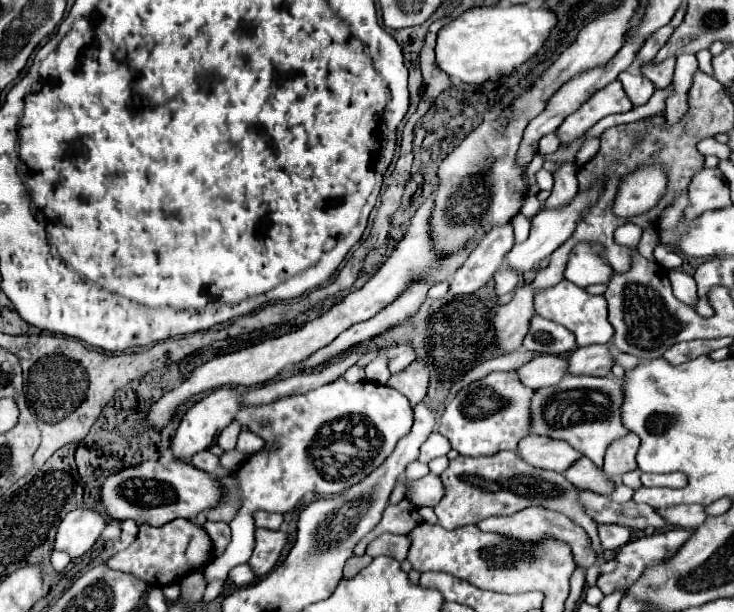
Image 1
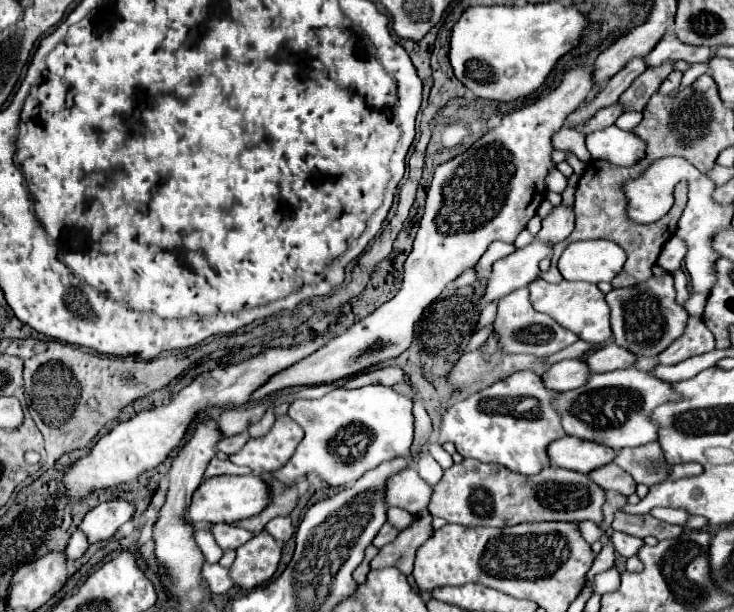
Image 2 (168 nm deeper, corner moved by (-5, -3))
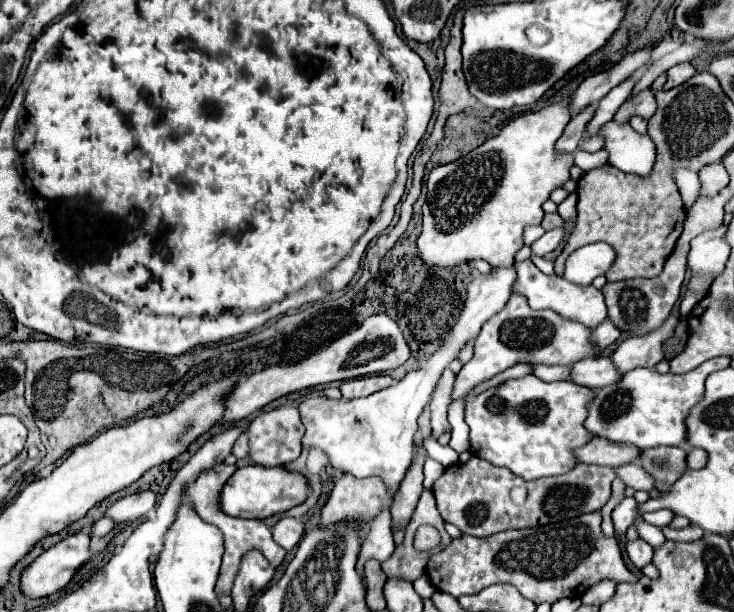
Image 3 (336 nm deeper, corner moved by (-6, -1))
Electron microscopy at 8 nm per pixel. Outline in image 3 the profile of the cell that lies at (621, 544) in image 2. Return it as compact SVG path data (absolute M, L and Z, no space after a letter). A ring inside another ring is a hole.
M641 538L635 542L627 542L627 554L629 554L631 562L635 564L635 568L639 568L639 570L653 560L653 548Z

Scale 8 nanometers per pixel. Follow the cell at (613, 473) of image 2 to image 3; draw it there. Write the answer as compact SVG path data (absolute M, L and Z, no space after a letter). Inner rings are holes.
M625 464L625 466L617 468L615 472L617 472L617 476L619 476L627 486L631 486L631 488L635 488L635 490L647 490L647 492L649 492L649 490L655 488L653 476L649 476L639 464Z

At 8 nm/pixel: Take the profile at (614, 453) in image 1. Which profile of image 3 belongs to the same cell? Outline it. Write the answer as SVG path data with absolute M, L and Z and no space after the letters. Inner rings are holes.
M659 446L659 448L643 450L641 458L639 458L639 464L655 478L657 490L667 492L687 470L685 458L687 458L685 448Z

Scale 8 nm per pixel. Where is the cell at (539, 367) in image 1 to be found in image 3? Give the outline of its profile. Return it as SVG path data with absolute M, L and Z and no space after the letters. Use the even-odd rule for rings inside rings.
M593 356L573 364L571 376L573 376L573 382L583 384L587 388L605 388L621 380L617 366L607 356Z

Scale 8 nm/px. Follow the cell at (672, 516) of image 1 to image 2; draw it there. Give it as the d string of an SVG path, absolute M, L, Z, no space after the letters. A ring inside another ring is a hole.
M654 508L650 514L666 524L676 524L682 528L686 528L686 524L690 520L690 512L684 508Z

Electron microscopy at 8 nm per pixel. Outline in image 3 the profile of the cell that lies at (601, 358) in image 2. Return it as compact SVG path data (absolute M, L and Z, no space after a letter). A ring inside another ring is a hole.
M676 311L669 316L659 330L649 332L647 336L635 336L621 342L611 356L619 372L623 374L633 368L653 368L657 362L661 362L663 360L661 344L667 336L671 336L671 330L676 326L679 316L680 312Z

